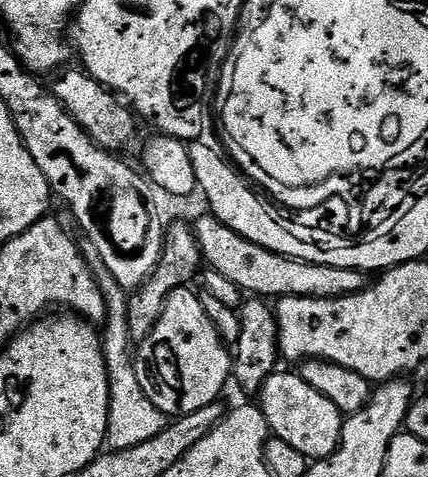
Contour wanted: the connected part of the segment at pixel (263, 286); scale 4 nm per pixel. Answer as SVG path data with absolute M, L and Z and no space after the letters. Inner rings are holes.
M206 216L194 223L196 240L202 250L202 261L210 269L221 272L233 284L237 284L248 295L264 300L281 298L344 298L366 290L369 278L364 271L353 268L333 268L329 264L303 262L299 258L290 258L284 254L274 254L261 244L247 242L237 232L230 230L221 220Z

